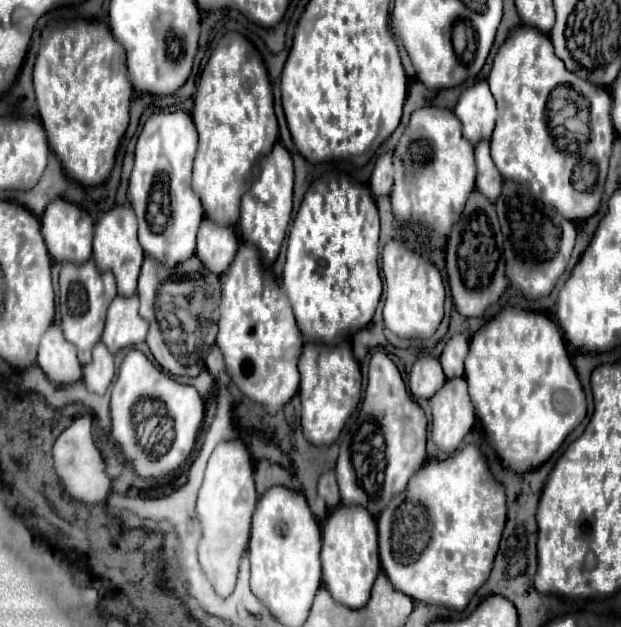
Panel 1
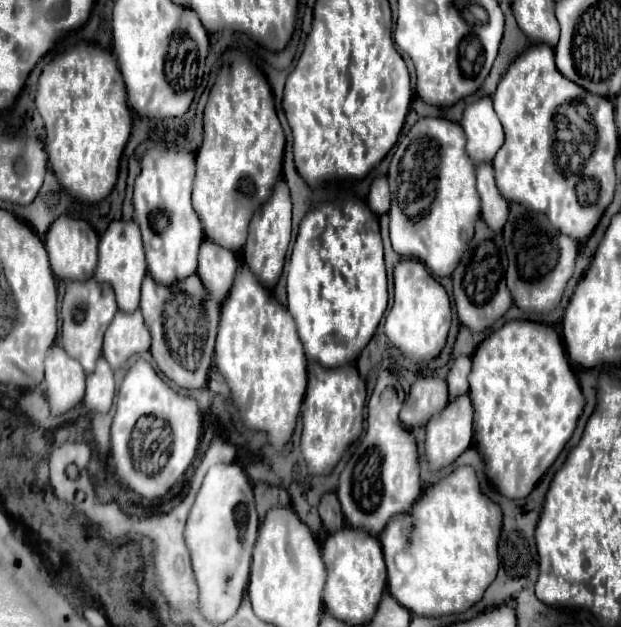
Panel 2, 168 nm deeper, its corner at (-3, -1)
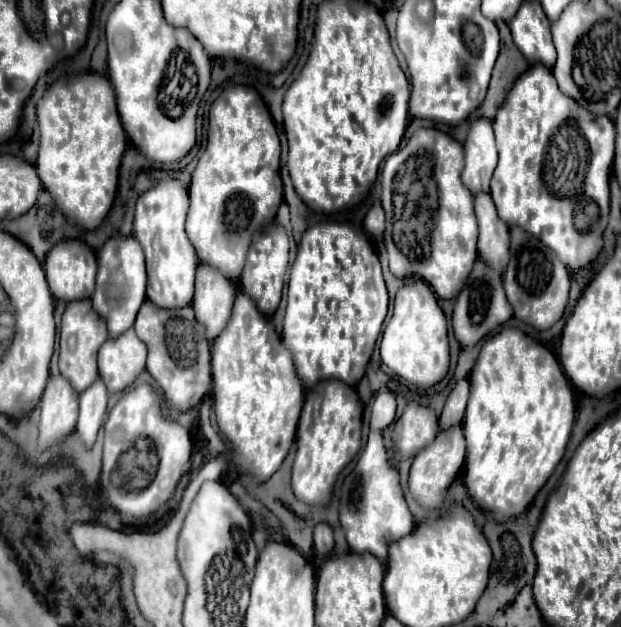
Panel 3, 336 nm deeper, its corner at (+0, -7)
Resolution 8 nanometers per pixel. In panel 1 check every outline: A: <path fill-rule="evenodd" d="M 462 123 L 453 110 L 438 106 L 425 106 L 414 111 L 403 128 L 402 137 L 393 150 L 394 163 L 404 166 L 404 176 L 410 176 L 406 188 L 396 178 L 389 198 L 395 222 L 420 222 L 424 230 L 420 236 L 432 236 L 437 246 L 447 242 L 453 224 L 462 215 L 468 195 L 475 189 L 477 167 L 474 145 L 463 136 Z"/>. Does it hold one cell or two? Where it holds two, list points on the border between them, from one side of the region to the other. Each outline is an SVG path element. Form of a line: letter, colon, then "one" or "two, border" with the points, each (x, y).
A: one

